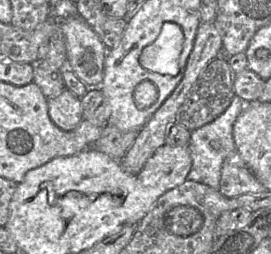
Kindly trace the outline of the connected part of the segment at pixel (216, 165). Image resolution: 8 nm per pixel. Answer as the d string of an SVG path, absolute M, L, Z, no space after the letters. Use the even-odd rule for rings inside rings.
M235 95L228 108L220 116L191 131L188 149L192 158L192 167L187 180L202 183L217 190L220 188L222 164L229 155L237 151L233 139L233 125L242 112L244 104L245 102Z

